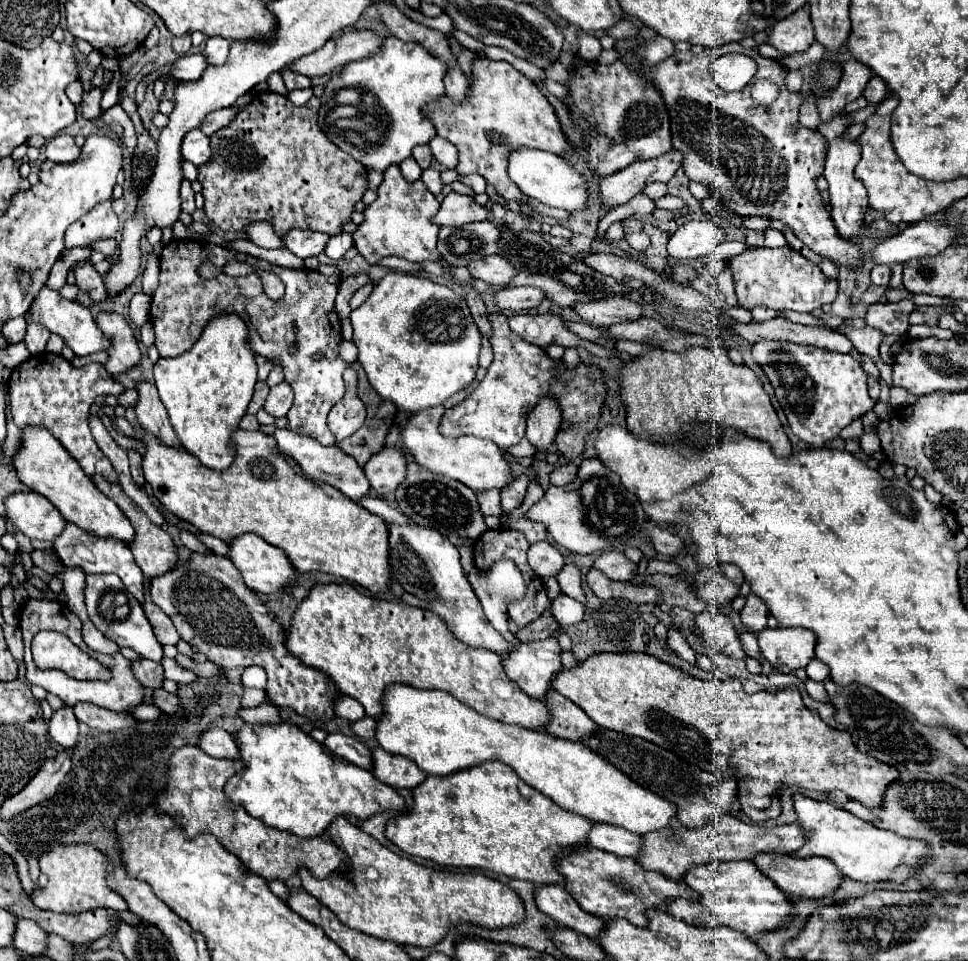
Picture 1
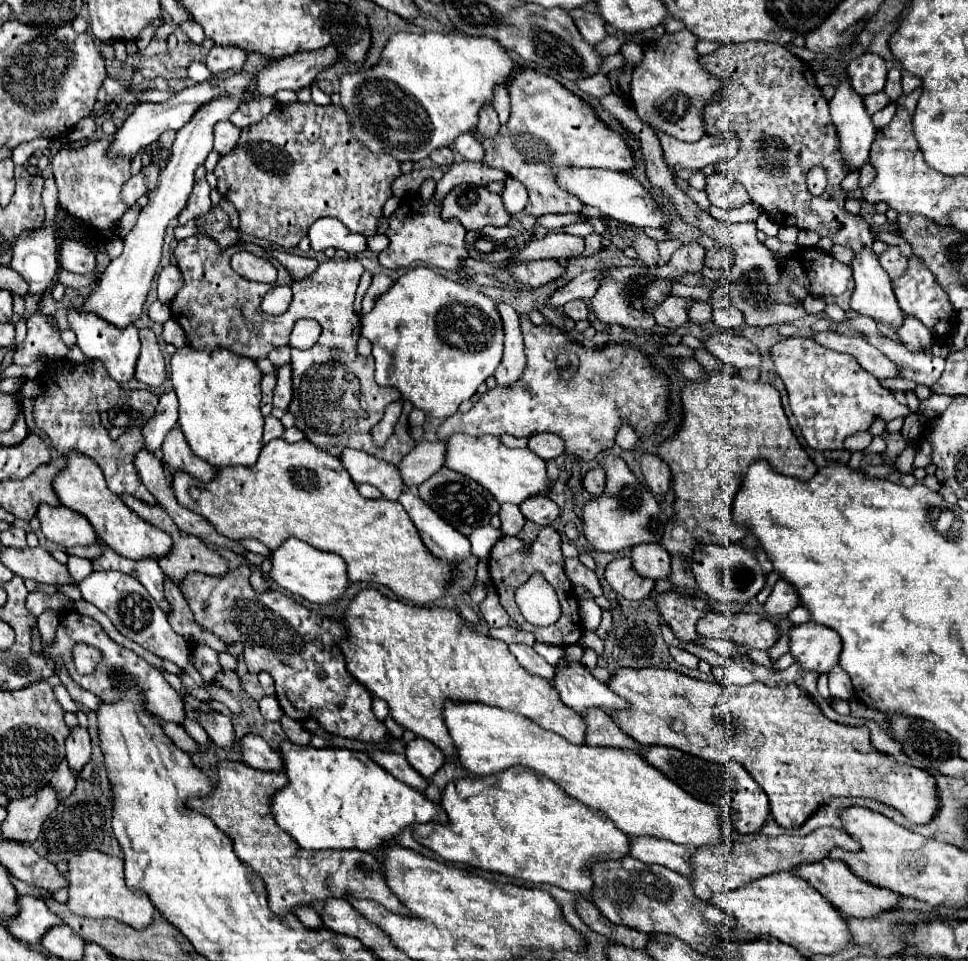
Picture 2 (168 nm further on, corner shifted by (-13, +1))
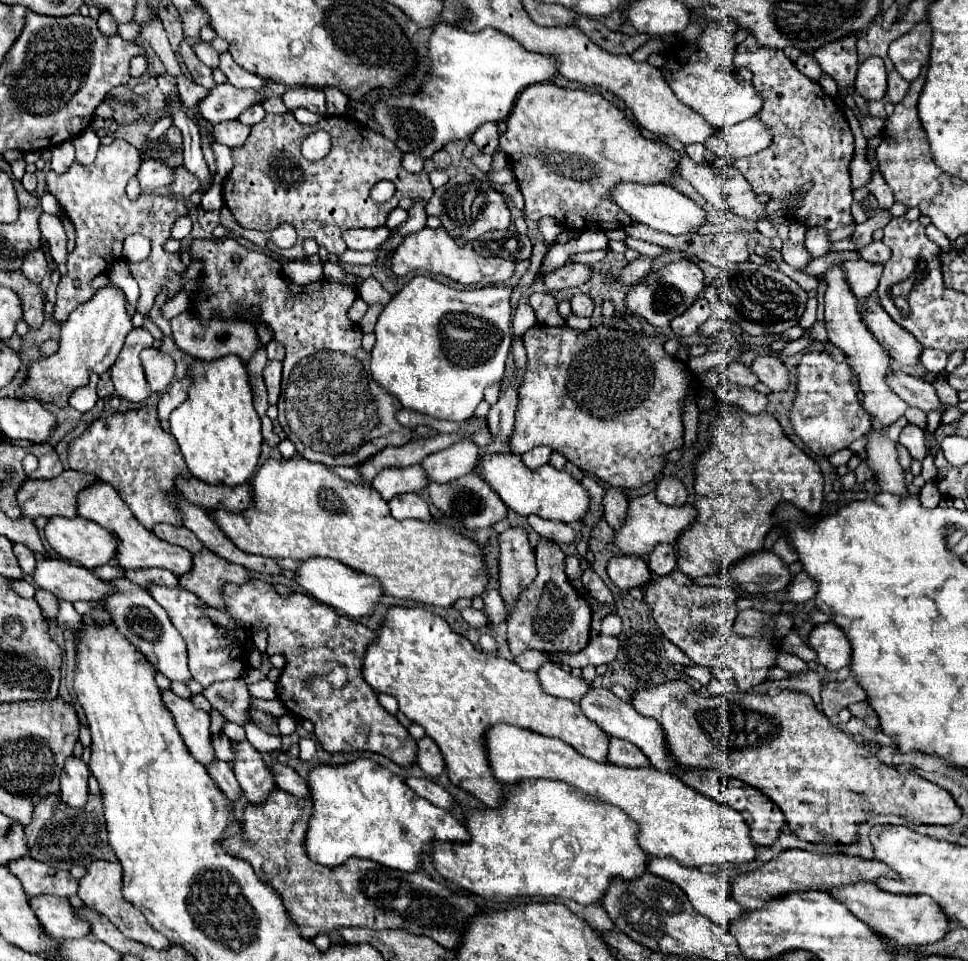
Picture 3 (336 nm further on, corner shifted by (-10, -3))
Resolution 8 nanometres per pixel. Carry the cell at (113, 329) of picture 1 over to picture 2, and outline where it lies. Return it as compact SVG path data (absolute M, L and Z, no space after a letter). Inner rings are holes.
M143 328L139 334L141 334L141 356L137 360L135 378L147 386L157 388L167 378L165 358L161 354L161 348L159 348L157 338L151 328Z

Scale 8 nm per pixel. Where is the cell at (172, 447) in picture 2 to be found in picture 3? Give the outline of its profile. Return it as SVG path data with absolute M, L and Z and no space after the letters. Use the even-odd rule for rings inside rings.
M196 476L190 478L178 478L176 480L176 488L180 490L182 496L188 496L188 500L192 500L192 504L200 504L204 510L212 510L212 508L224 508L224 510L232 510L232 512L240 512L246 506L250 506L250 486L212 486L206 484L202 480L198 480Z

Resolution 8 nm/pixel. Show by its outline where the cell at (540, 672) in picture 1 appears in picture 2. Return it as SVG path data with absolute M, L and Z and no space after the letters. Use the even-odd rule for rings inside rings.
M567 662L565 668L559 668L553 686L557 688L563 702L579 714L587 712L589 708L627 710L631 706L627 700L613 694L607 684L585 672L581 664Z

